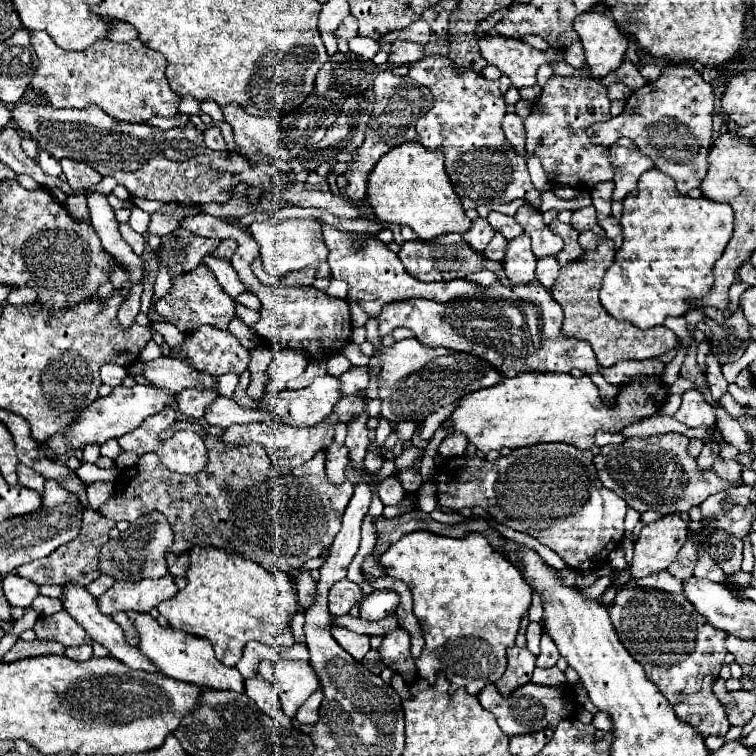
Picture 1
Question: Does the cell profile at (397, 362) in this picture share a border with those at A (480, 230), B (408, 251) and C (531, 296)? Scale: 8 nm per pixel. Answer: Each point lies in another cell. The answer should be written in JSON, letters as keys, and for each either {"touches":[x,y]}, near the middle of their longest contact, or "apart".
{"A":"apart","B":"apart","C":{"touches":[464,352]}}

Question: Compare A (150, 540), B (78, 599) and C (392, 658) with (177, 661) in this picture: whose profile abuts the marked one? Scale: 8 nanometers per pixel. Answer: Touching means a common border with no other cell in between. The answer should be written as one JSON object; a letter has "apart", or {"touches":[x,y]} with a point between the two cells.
{"A":"apart","B":{"touches":[146,658]},"C":"apart"}

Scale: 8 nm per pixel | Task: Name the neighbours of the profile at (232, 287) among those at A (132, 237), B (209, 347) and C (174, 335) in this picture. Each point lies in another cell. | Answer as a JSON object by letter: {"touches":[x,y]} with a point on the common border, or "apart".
{"A":"apart","B":"apart","C":"apart"}

